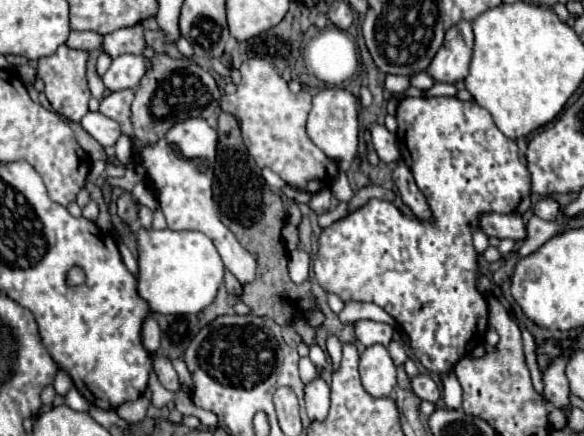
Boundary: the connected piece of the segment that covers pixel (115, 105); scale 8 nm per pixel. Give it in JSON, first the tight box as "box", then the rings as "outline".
{"box":[99,89,134,137],"outline":[[[124,89],[124,91],[116,91],[104,97],[99,106],[102,114],[119,121],[122,135],[128,135],[128,137],[134,137],[131,119],[132,99],[134,99],[134,91]]]}

